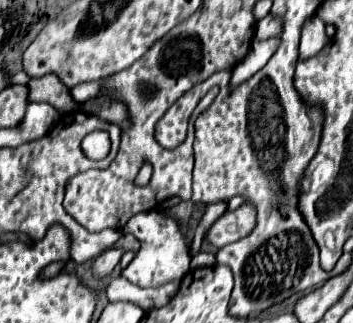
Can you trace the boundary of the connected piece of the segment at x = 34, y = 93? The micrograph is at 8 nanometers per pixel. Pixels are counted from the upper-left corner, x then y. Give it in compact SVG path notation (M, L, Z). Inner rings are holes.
M45 75L39 79L31 79L27 83L29 89L29 103L49 103L57 111L71 111L77 103L69 97L69 89L59 83L55 75Z

